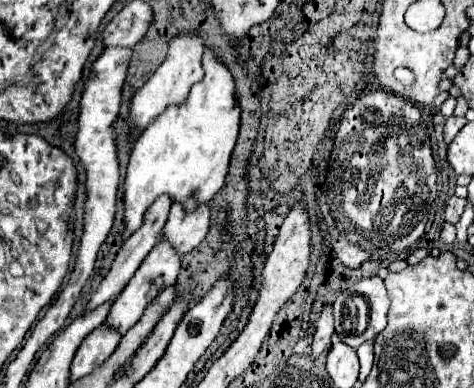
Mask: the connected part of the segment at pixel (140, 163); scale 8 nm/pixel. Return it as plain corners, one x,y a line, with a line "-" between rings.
205,50
205,54
203,54
203,70
205,70
205,78
191,88
185,104
169,106
155,122
151,122
147,126
147,130
137,140
137,144
131,152
131,158
127,164
127,178
125,178
125,196
123,196
123,204
125,204
125,208
123,208
125,232
121,238
123,242
135,230
141,228
147,208
155,202
157,196
167,194
167,196
171,196
173,202
183,204
185,212
193,212
201,204
207,204
221,190
221,186
225,182
229,158
231,158
231,152
233,152
233,146
235,146
237,134
239,134
239,112
241,110
235,100
235,84
233,84
231,72
225,68
223,62
215,60
211,50

